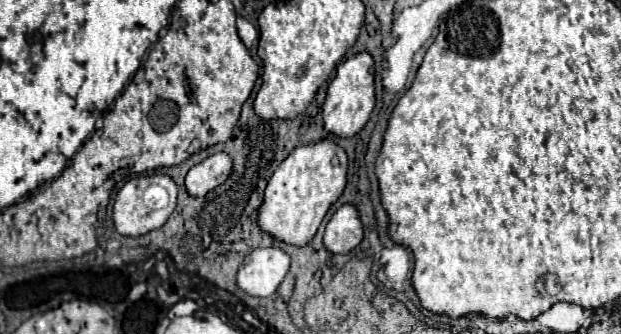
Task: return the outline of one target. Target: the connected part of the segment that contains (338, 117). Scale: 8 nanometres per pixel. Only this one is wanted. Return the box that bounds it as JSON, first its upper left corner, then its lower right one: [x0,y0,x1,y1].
[323,53,375,137]

